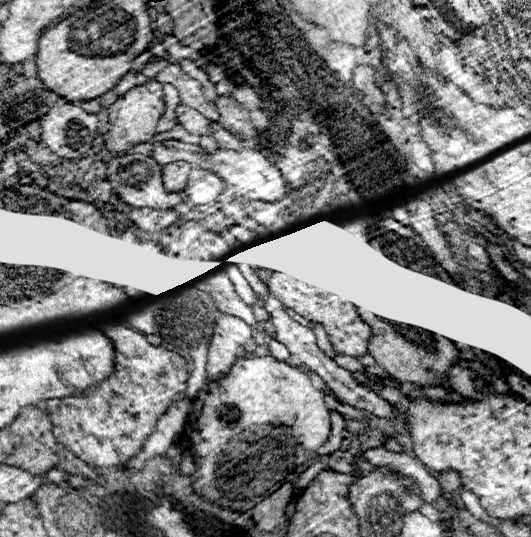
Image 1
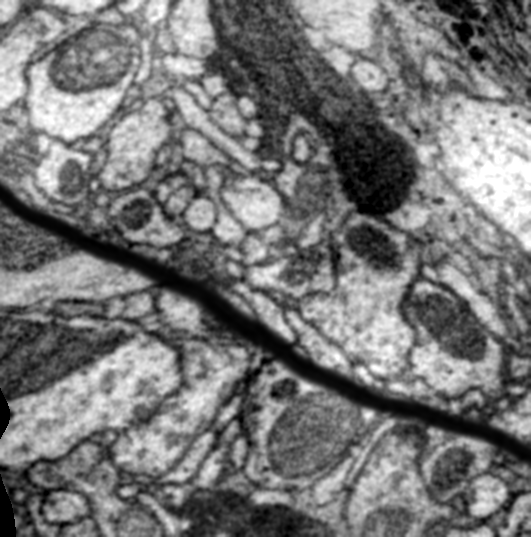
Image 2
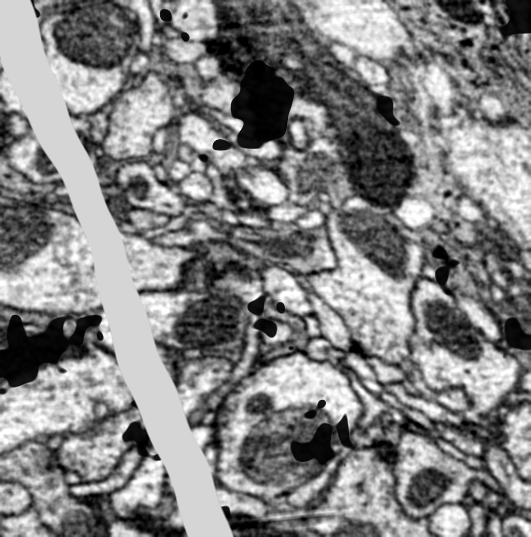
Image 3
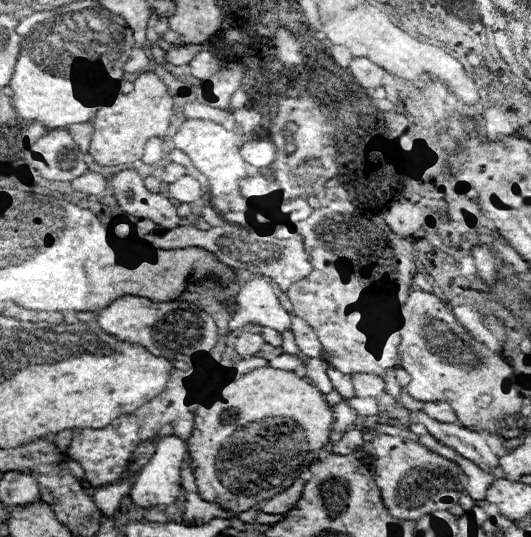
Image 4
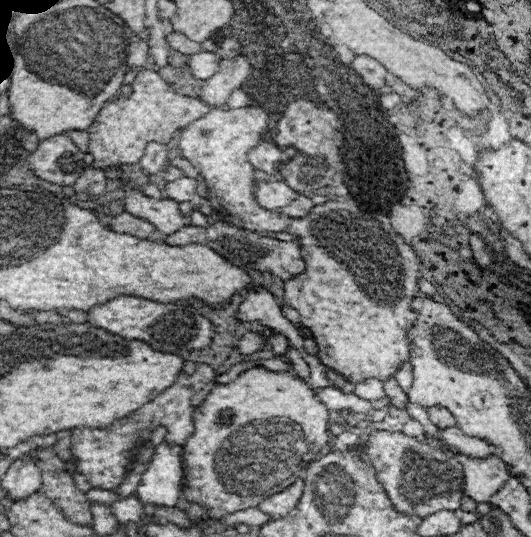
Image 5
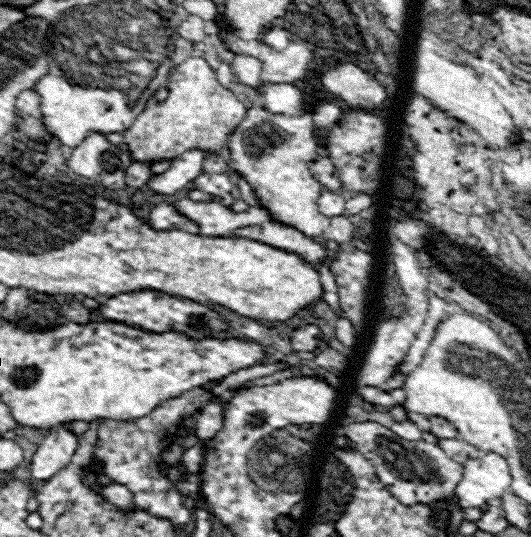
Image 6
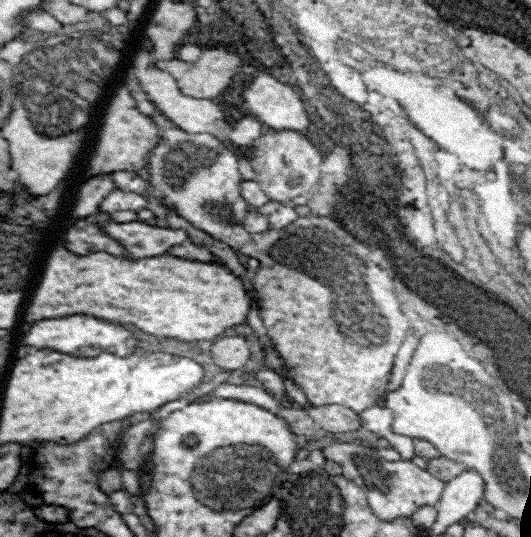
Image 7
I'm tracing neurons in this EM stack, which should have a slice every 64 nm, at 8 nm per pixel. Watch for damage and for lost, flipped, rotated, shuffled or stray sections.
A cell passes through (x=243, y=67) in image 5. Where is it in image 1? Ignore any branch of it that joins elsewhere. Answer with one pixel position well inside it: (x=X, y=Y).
(x=233, y=115)

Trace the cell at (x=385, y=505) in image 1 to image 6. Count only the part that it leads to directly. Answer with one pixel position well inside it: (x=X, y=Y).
(x=416, y=472)

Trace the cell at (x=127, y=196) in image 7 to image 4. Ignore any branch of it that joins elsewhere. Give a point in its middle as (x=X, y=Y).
(x=187, y=190)

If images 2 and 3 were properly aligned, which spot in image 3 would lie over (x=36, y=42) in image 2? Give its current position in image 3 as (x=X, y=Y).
(x=54, y=5)

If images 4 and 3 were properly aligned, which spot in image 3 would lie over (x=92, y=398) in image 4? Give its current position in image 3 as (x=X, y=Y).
(x=80, y=403)

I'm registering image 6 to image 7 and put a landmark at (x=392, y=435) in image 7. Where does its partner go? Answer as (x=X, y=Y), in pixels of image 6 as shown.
(x=410, y=415)

